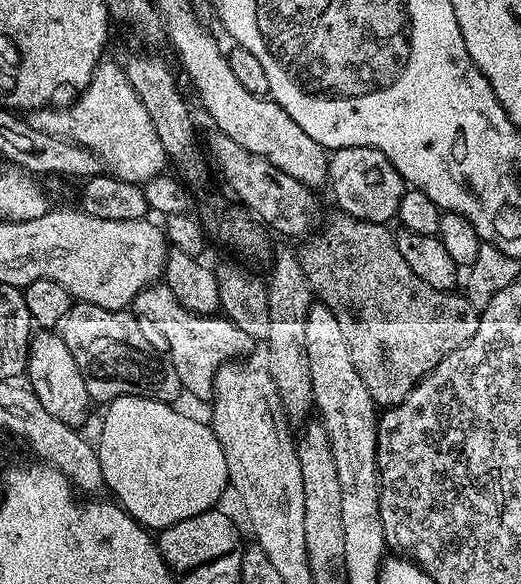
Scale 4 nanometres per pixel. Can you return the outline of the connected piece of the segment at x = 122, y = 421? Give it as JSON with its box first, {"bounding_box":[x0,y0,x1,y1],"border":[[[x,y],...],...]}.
{"bounding_box":[97,396,228,532],"border":[[[121,396],[106,403],[103,431],[99,434],[97,449],[103,468],[106,489],[115,490],[132,517],[152,532],[162,532],[167,526],[204,514],[218,503],[228,486],[225,452],[212,427],[206,421],[198,422],[187,414],[175,410],[174,405],[152,398]]]}

